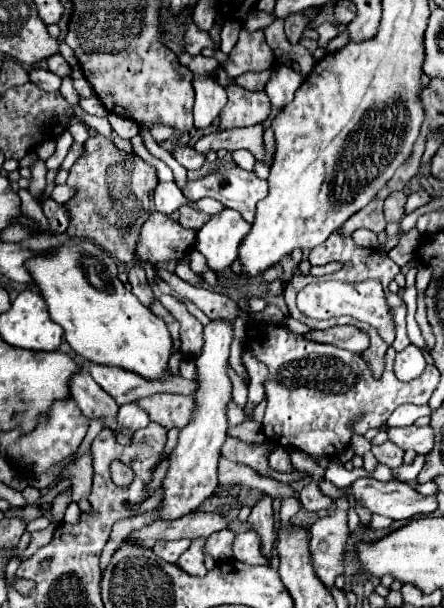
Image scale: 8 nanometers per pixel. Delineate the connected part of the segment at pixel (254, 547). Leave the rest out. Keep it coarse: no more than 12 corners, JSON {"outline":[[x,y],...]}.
{"outline":[[253,530],[235,534],[233,556],[245,564],[267,564]]}

